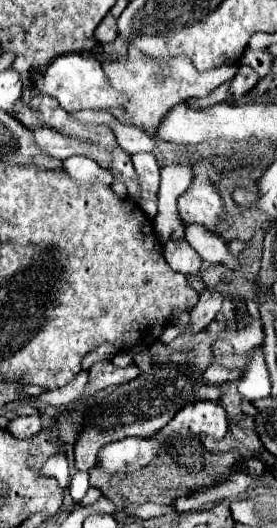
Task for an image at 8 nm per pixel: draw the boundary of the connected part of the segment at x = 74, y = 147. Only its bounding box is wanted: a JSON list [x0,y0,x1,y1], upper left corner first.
[33,127,111,169]

